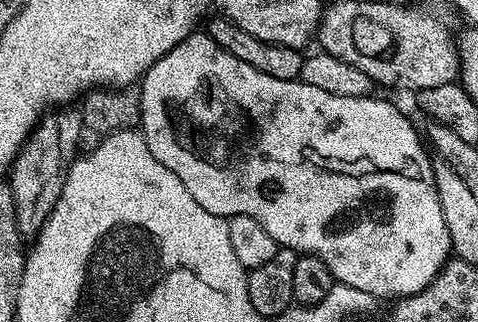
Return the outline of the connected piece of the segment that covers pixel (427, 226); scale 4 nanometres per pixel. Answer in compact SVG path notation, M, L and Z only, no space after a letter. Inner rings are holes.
M208 33L189 35L179 45L175 45L175 49L171 49L171 53L159 57L159 61L155 61L155 65L151 65L147 69L145 76L140 80L139 90L141 92L141 122L139 130L147 141L147 149L151 149L151 157L155 157L155 161L159 161L159 165L164 165L166 169L171 169L171 173L175 173L175 177L179 177L179 181L183 181L183 186L187 188L187 193L191 193L191 197L195 197L195 201L199 201L199 205L203 205L203 209L207 209L207 213L226 217L242 215L243 217L251 217L254 221L259 221L259 225L263 225L263 229L267 229L267 233L271 233L271 237L275 237L278 248L286 251L296 251L301 255L319 257L323 261L323 265L327 265L327 269L333 274L337 283L347 285L351 289L363 289L363 293L372 295L374 300L377 301L381 301L381 299L389 299L388 301L405 299L409 295L414 295L423 289L427 289L427 285L431 285L434 277L449 262L451 248L449 246L449 234L447 233L447 221L443 221L443 209L439 209L439 193L435 189L433 162L430 154L428 156L425 153L426 144L423 139L423 144L421 144L421 139L417 136L417 131L413 128L412 121L395 104L388 103L385 99L373 99L374 97L369 95L364 95L363 97L335 97L335 93L327 93L323 89L314 89L311 85L301 82L300 79L267 77L267 73L259 73L259 69L255 69L255 65L247 65L247 61L239 61L239 57L231 57L231 53L227 53L227 49L219 46Z

